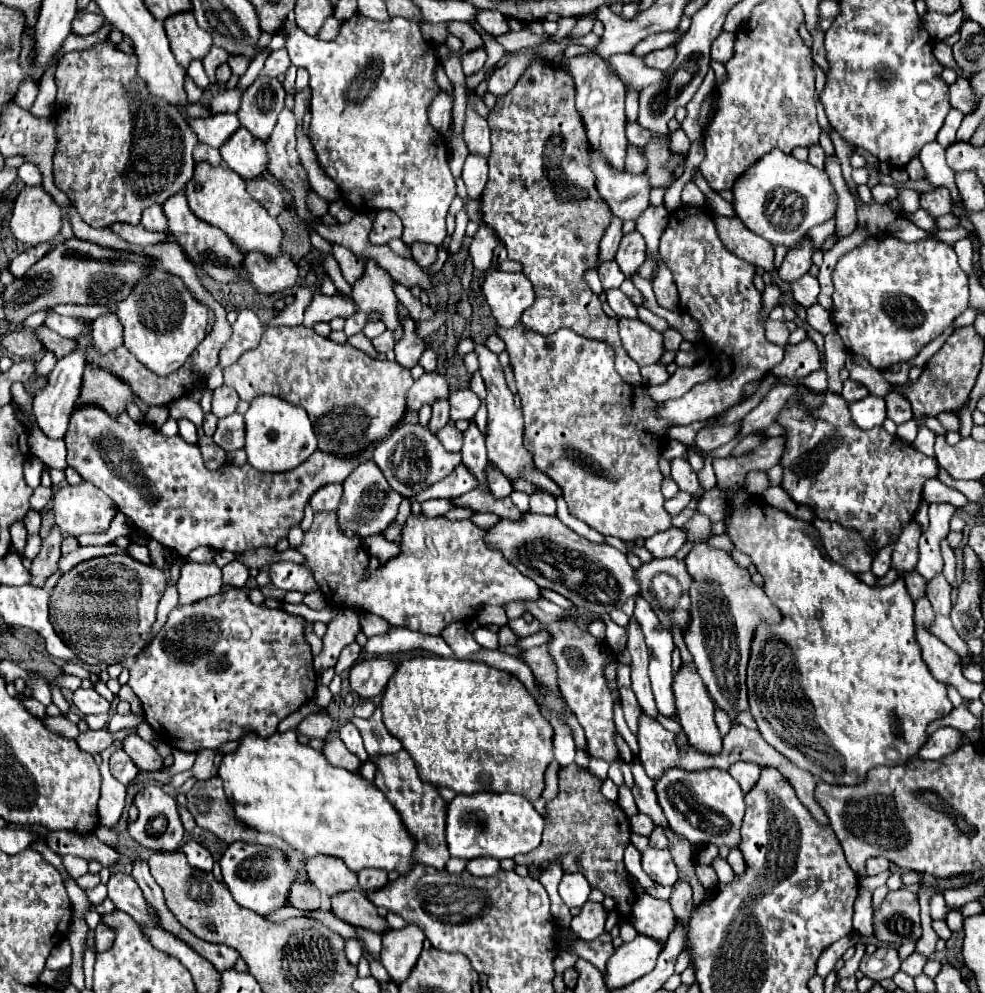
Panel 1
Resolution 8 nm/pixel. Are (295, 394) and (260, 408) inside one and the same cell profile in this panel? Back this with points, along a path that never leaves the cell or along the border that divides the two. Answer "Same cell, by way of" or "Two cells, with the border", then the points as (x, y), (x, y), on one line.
Two cells, with the border (250, 403), (260, 396), (270, 395), (281, 398), (294, 406), (304, 408), (310, 417), (314, 434), (316, 434), (318, 441), (317, 450)

